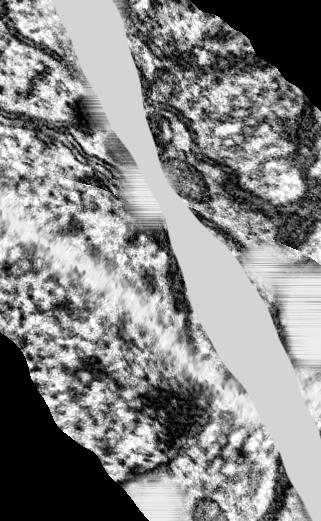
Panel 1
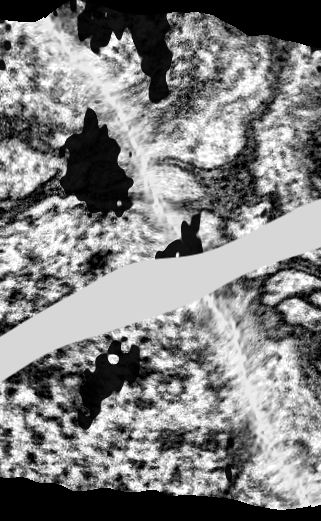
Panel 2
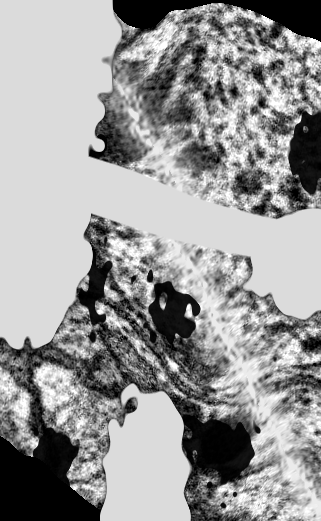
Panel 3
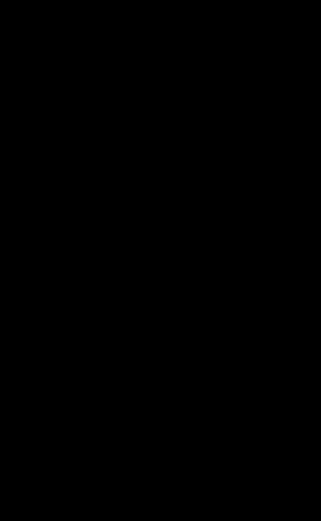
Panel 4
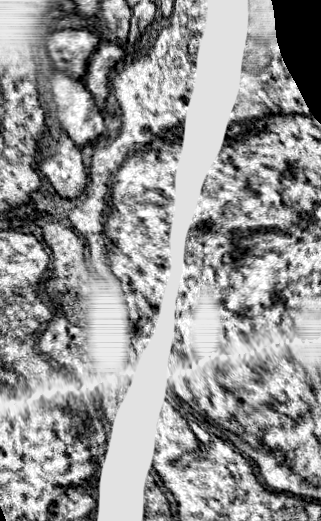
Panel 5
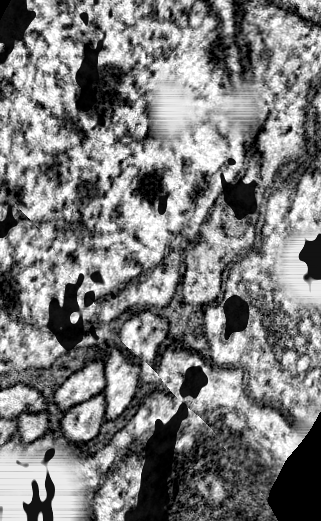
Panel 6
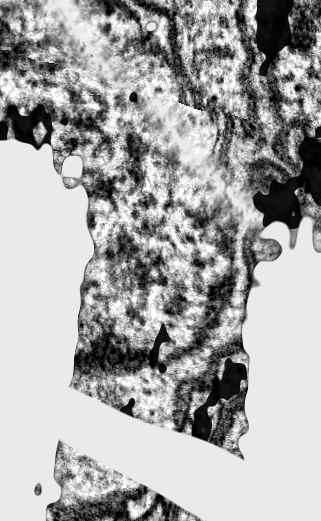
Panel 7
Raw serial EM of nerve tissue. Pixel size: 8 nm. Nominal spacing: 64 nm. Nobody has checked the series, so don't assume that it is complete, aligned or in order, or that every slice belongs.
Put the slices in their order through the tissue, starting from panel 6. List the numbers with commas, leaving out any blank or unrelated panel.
6, 2, 5, 7, 1, 3

